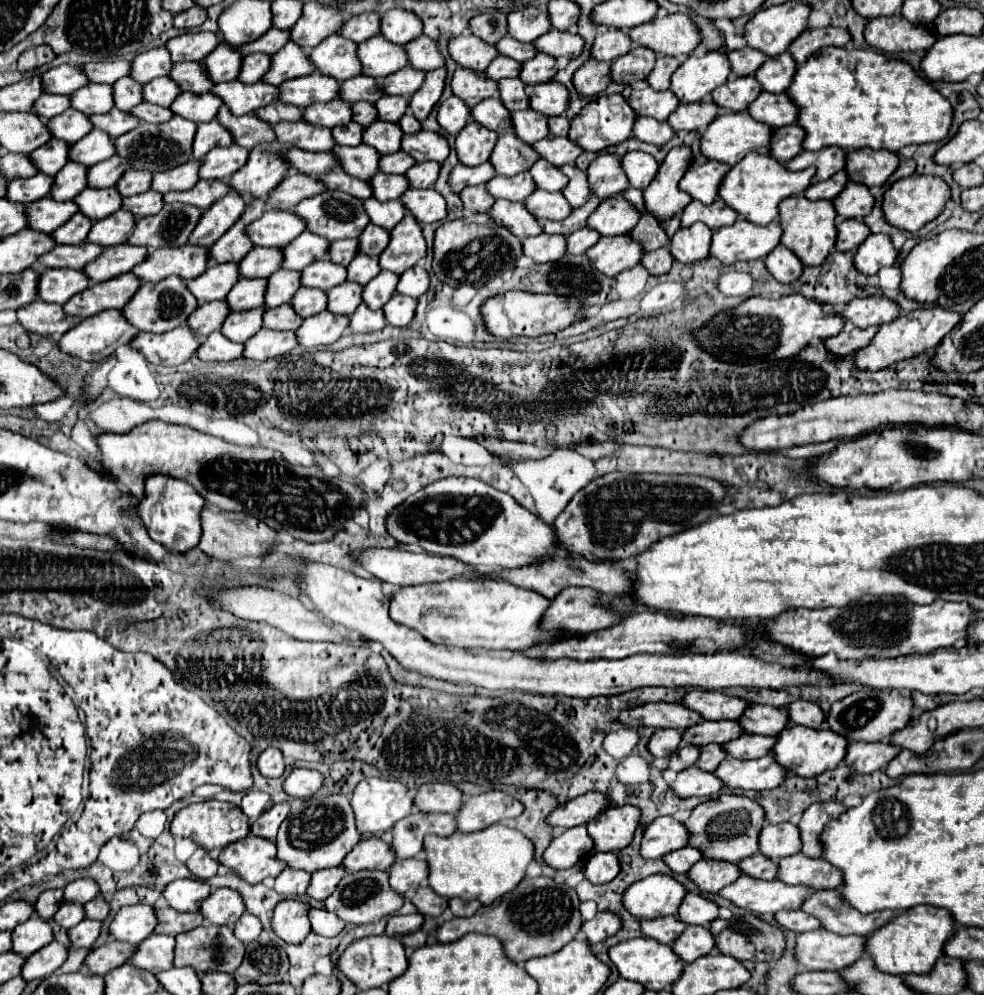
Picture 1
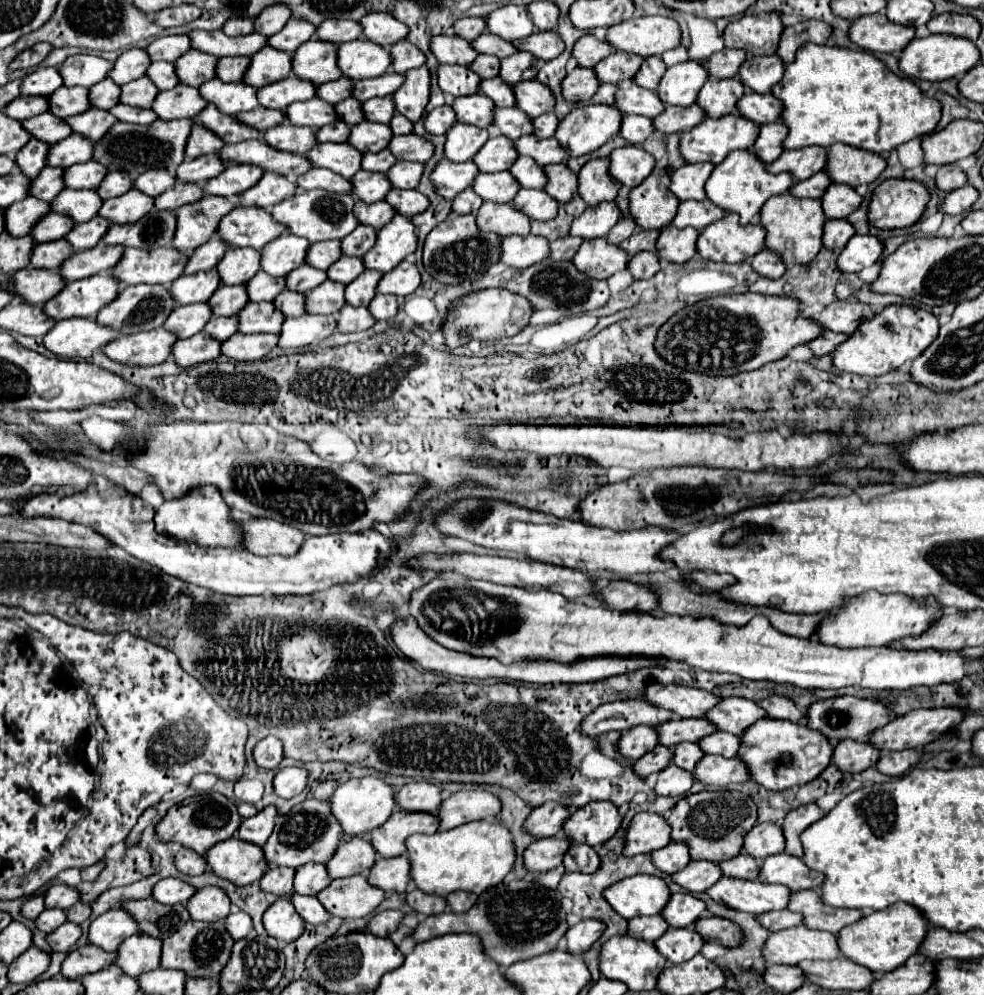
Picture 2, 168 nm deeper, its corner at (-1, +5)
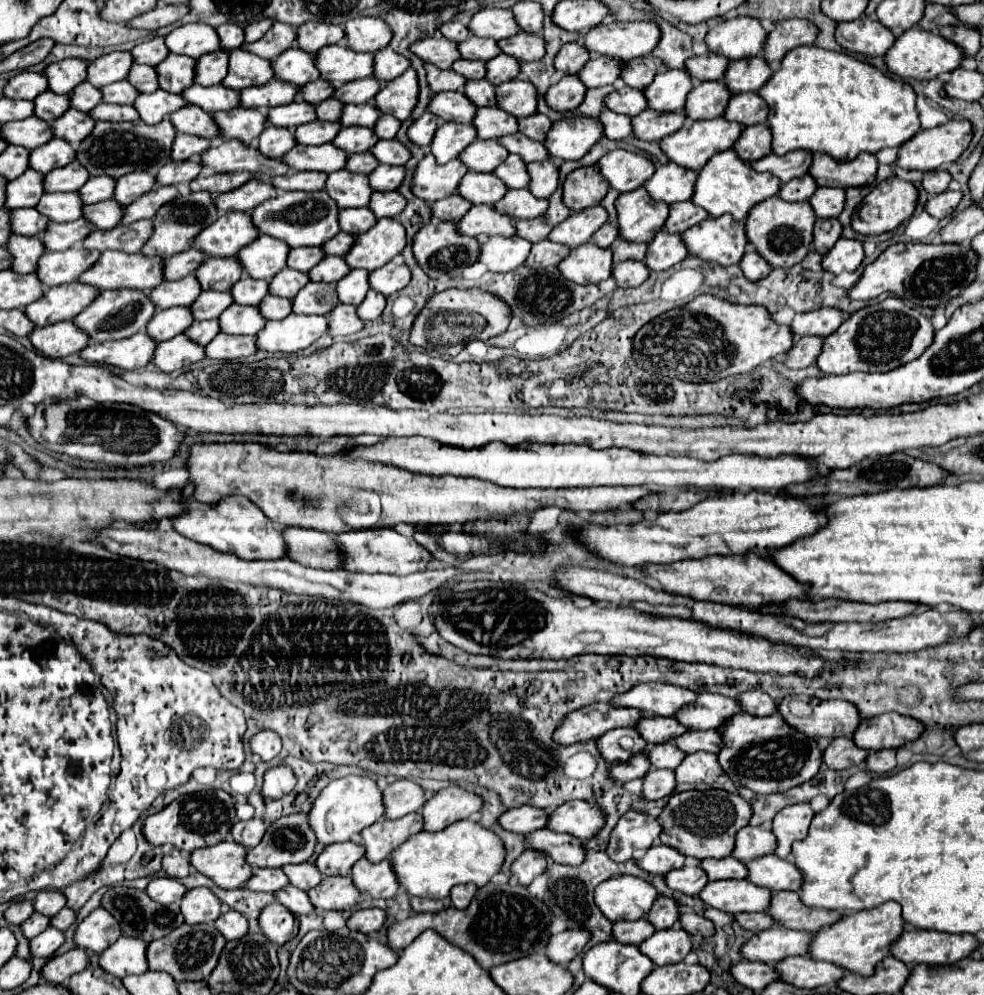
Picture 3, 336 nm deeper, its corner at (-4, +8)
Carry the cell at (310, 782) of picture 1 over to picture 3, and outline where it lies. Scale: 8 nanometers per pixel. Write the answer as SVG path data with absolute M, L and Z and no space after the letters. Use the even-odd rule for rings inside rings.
M272 767L264 773L264 783L262 783L262 795L266 799L280 799L288 795L296 787L296 777L290 767Z

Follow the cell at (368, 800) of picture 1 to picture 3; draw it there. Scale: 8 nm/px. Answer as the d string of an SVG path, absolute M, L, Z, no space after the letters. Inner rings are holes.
M348 775L328 783L320 795L314 799L312 809L308 811L308 823L316 833L316 841L320 845L332 845L338 841L350 841L364 827L376 823L384 815L382 793L366 775Z

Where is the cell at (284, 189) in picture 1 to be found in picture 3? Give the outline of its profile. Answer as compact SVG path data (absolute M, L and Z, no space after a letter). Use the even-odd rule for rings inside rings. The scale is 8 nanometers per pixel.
M250 179L246 185L216 195L214 197L214 205L220 213L228 213L228 211L242 211L242 213L250 213L258 203L272 199L276 195L276 189L270 187L270 183L258 183L256 179Z

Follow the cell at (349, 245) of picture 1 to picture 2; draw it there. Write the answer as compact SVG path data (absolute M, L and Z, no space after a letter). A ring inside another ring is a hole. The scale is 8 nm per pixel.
M327 240L327 242L317 242L309 246L307 252L307 264L327 270L327 266L335 264L341 258L341 240Z

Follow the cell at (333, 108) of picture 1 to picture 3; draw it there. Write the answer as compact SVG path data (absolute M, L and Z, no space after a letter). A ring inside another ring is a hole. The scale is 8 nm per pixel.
M292 101L292 103L282 105L282 107L272 107L266 113L266 119L270 125L292 129L292 127L298 127L302 123L314 121L314 105L302 103L302 101Z

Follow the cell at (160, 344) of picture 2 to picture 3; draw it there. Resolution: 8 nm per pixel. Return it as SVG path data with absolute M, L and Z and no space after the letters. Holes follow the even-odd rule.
M138 333L130 339L120 339L118 343L90 343L82 349L80 357L86 363L104 363L132 371L150 363L154 347L156 343L146 333Z

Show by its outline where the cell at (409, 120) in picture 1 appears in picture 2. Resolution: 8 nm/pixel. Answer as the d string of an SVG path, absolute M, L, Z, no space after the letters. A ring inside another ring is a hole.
M395 114L395 118L391 120L391 130L393 130L393 134L411 134L413 124L411 124L411 120L403 118L403 114Z

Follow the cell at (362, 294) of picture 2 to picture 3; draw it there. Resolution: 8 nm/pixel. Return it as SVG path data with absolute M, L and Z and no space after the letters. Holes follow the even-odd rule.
M350 269L338 283L336 283L336 293L340 303L350 303L358 305L366 297L370 285L368 285L368 271L356 271Z

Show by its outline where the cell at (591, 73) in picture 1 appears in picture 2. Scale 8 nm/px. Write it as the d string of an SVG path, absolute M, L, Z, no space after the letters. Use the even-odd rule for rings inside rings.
M575 68L571 74L565 76L563 84L563 96L569 102L587 102L599 88L599 80L595 70L591 68Z

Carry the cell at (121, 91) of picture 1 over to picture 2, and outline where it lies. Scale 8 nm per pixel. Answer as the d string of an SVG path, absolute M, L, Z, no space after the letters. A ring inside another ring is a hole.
M105 78L103 82L95 84L89 88L91 92L91 104L95 108L103 108L103 110L111 110L113 106L119 104L119 96L121 96L121 86L115 84L111 78Z

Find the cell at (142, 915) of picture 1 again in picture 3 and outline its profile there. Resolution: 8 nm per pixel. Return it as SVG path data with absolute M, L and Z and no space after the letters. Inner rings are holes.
M98 907L82 923L78 923L74 931L74 945L86 949L88 953L100 955L118 937L118 923L114 923L114 917L108 915L108 911L102 911L102 907Z

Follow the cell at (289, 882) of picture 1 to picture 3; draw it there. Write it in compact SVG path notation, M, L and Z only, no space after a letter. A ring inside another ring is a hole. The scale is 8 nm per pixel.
M256 869L254 875L246 881L246 889L268 891L268 893L274 893L286 885L288 885L288 879L280 869Z

